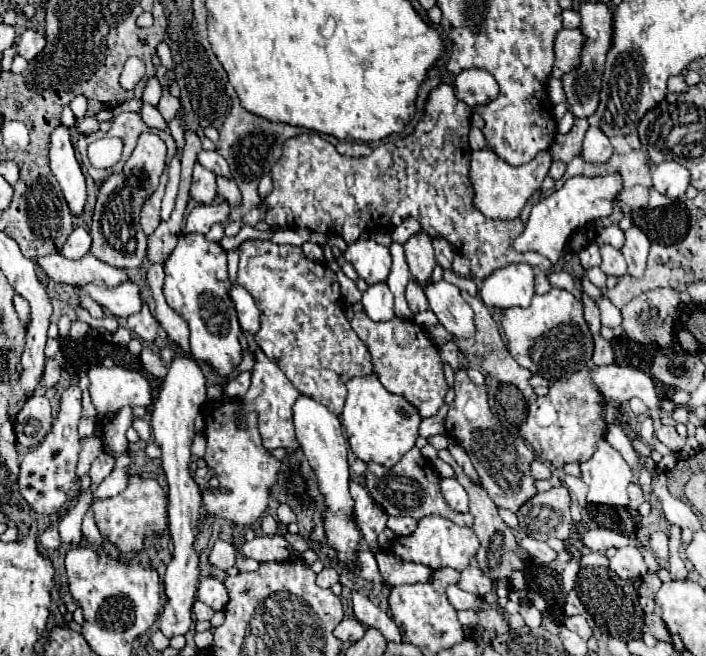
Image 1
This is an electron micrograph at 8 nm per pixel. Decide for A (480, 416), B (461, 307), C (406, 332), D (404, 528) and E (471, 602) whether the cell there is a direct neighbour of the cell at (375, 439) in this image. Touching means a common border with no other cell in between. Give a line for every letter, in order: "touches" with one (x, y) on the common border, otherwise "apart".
A: apart
B: apart
C: touches (397, 395)
D: apart
E: apart

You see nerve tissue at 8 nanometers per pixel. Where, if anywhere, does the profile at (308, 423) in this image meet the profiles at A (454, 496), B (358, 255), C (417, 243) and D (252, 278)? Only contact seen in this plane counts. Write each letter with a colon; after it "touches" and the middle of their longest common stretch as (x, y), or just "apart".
A: apart
B: apart
C: apart
D: touches (321, 403)

